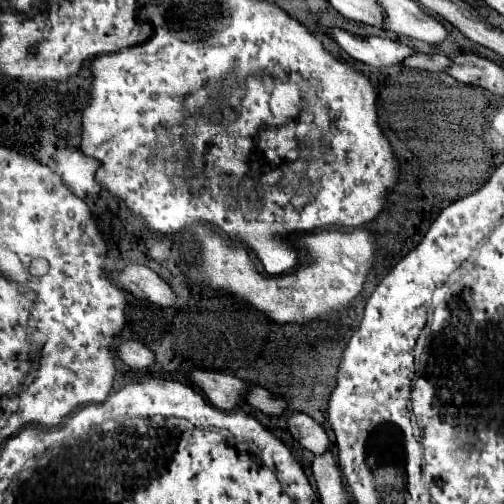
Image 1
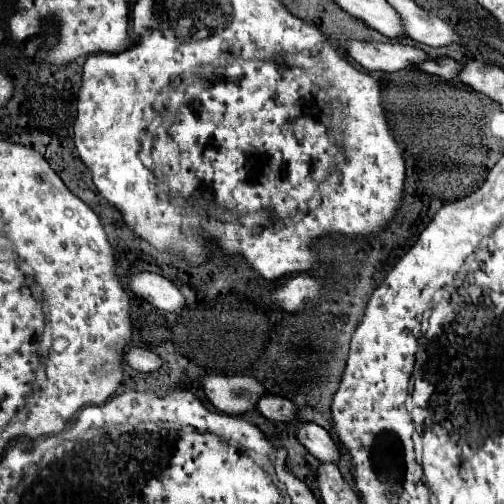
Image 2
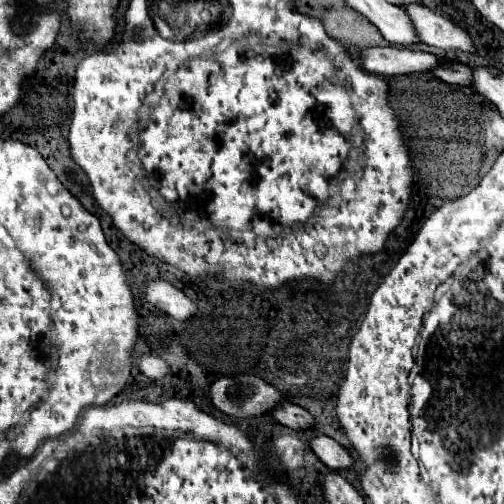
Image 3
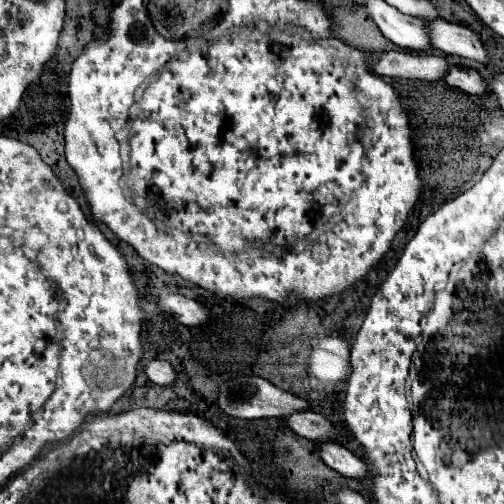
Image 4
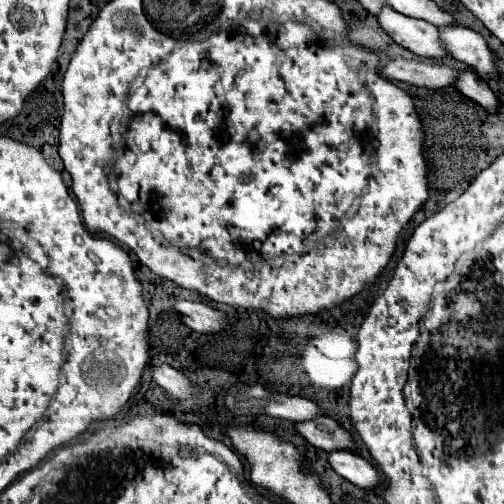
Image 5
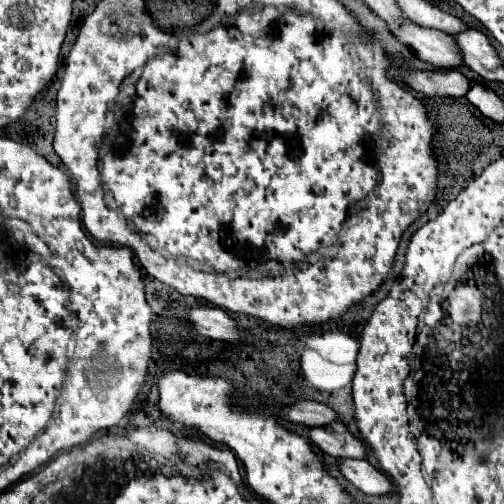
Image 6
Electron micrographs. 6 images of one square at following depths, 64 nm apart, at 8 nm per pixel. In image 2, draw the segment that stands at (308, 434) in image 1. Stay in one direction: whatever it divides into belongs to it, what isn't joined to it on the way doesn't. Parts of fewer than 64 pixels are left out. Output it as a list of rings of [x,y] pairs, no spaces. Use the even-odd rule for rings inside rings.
[[[302,422],[298,428],[298,440],[304,444],[312,456],[316,456],[320,462],[338,462],[340,460],[340,450],[336,442],[330,438],[330,434],[312,424],[312,422]]]

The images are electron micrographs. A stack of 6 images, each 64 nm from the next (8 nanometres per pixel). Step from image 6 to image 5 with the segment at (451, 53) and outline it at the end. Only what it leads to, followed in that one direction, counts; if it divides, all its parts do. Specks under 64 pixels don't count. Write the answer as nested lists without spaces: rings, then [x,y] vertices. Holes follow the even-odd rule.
[[[384,6],[378,16],[378,22],[394,42],[412,50],[420,58],[442,60],[448,56],[440,42],[440,32],[424,20],[408,18],[404,14],[398,14],[390,6]]]

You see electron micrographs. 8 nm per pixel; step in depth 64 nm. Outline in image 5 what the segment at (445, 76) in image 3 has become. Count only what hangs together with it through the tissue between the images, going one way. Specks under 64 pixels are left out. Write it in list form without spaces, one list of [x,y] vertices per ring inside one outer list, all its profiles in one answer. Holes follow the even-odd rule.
[[[474,70],[462,72],[454,86],[456,86],[466,98],[470,98],[472,102],[480,104],[486,112],[498,114],[498,110],[500,110],[500,100],[496,98],[496,94],[490,90],[490,86],[488,86]]]

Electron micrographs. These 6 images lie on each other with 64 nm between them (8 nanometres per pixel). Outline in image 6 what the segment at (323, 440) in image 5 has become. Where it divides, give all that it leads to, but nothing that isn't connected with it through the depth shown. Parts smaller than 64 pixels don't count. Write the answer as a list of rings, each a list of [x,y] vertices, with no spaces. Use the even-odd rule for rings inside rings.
[[[332,422],[322,428],[310,428],[308,438],[322,452],[334,458],[354,458],[354,460],[366,458],[366,446],[362,444],[362,440],[352,436],[342,422]]]

